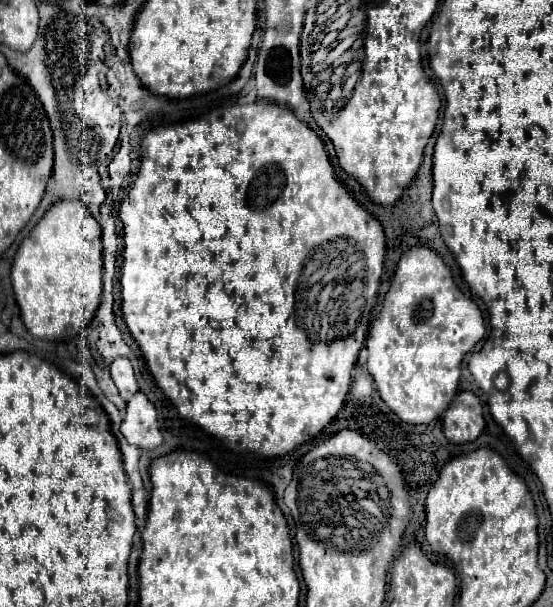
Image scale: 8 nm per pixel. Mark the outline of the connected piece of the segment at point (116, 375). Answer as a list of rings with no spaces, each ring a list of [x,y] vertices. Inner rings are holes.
[[[125,357],[115,359],[111,365],[111,377],[113,377],[123,401],[129,401],[137,393],[137,381],[135,381],[135,373],[131,369],[129,359],[125,359]]]

